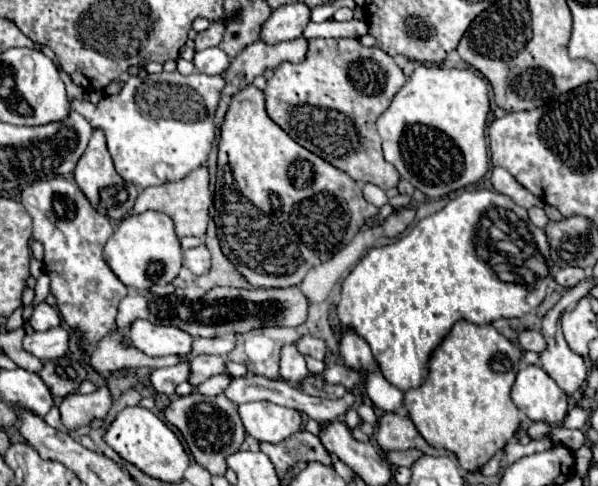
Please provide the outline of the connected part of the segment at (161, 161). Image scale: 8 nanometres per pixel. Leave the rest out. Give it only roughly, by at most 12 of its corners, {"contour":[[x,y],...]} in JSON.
{"contour":[[130,76],[98,106],[116,172],[138,188],[206,164],[226,82]]}

